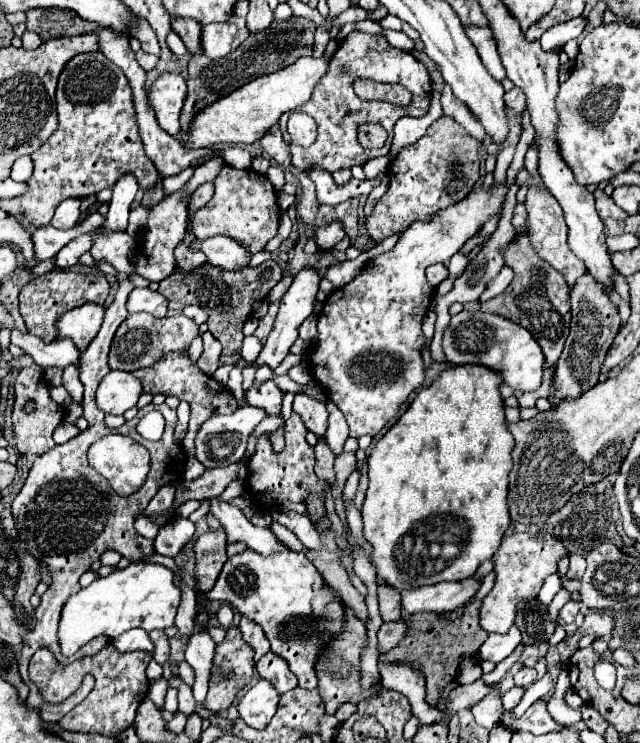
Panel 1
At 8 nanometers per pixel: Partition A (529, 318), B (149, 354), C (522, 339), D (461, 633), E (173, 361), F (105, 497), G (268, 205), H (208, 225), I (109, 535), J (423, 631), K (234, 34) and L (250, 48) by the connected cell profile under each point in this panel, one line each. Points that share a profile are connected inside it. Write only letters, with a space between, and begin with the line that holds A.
A
B
C
D J
E
F I
G H
K
L

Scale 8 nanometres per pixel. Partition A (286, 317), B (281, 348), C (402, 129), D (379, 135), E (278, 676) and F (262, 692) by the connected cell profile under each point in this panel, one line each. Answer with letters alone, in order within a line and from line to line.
A B
C
D
E
F

